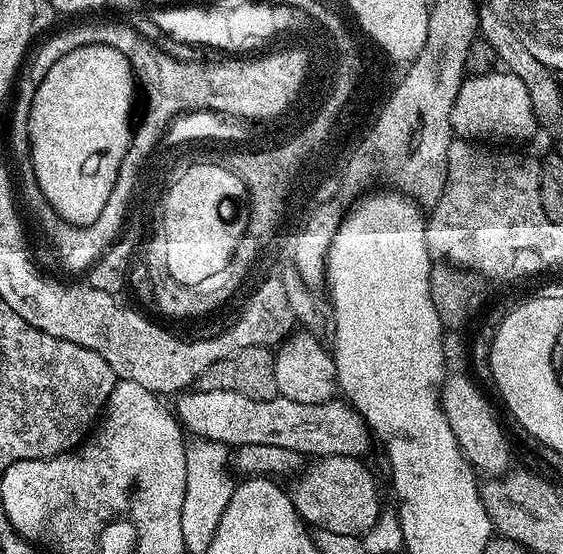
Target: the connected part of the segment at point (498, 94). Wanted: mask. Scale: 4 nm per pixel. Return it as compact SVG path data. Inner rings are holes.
M493 72L465 77L452 109L452 132L460 140L484 140L493 134L508 142L524 142L538 133L530 92L518 76L507 72Z

